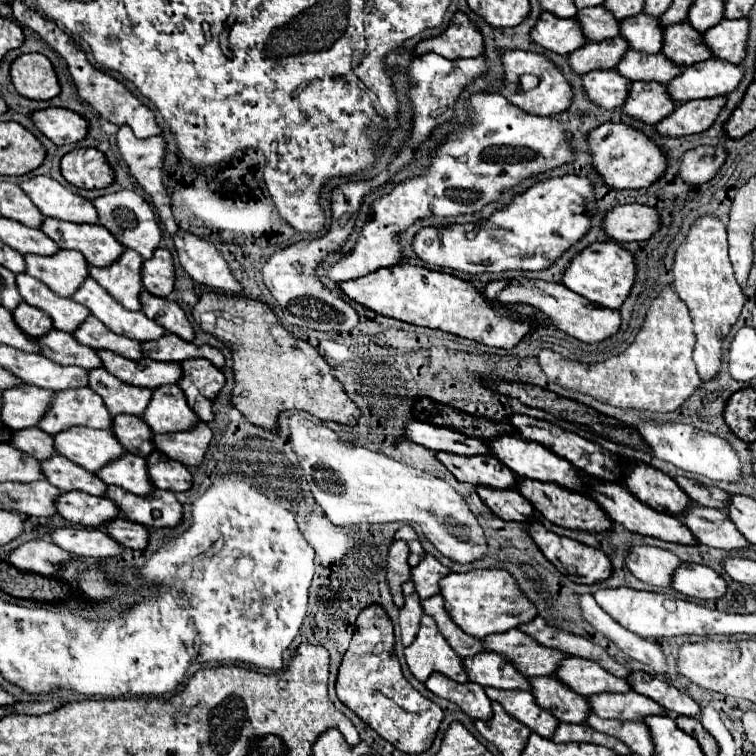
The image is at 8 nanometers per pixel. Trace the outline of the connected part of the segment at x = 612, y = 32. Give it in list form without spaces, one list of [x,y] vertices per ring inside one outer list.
[[[602,5],[580,9],[576,17],[578,17],[588,41],[604,41],[604,39],[620,35],[618,19],[614,19],[614,15]]]

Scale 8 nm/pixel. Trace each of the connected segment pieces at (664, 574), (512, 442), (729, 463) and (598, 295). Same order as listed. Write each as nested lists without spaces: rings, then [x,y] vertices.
[[[646,545],[632,547],[626,555],[626,565],[634,577],[656,587],[670,587],[674,571],[680,563],[682,561],[674,553]]]
[[[502,435],[502,437],[496,437],[492,441],[488,441],[488,445],[492,447],[492,453],[494,457],[498,457],[504,465],[508,465],[518,477],[524,477],[524,479],[538,479],[538,481],[544,481],[544,483],[560,483],[560,487],[566,487],[570,491],[580,491],[582,493],[582,487],[578,487],[578,479],[582,479],[582,473],[566,459],[554,455],[548,447],[542,447],[534,441],[526,441],[526,439],[520,439],[520,437],[512,437],[512,435]]]
[[[642,423],[636,429],[642,435],[642,439],[652,447],[656,457],[660,457],[684,471],[704,475],[712,481],[726,481],[726,483],[742,481],[742,465],[740,465],[740,459],[738,459],[734,447],[718,435],[700,431],[690,425],[682,425],[682,423],[674,423],[674,425],[672,423]]]
[[[610,241],[610,243],[592,243],[582,253],[578,253],[572,259],[568,271],[564,273],[562,283],[574,293],[584,295],[592,303],[618,309],[624,303],[624,299],[630,295],[634,277],[636,277],[634,255],[628,249],[624,249],[620,243]]]

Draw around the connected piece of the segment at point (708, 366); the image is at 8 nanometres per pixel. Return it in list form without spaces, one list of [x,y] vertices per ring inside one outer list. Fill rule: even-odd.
[[[704,215],[696,219],[686,241],[676,251],[676,261],[672,267],[674,273],[674,291],[686,303],[692,323],[696,327],[696,347],[694,363],[702,381],[716,379],[722,367],[722,339],[730,333],[734,323],[740,317],[740,311],[746,303],[742,289],[738,287],[728,259],[728,241],[726,227],[720,219]]]

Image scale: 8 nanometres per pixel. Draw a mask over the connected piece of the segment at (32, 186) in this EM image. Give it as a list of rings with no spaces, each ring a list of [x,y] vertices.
[[[32,177],[24,181],[22,191],[42,211],[44,217],[64,219],[72,223],[96,223],[98,213],[92,201],[66,189],[52,177]]]

